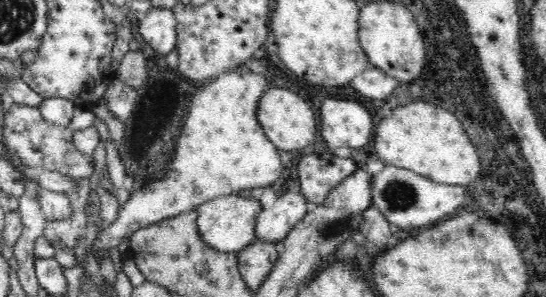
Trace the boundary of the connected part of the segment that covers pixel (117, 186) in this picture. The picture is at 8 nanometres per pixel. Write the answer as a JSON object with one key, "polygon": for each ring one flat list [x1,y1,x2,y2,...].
{"polygon":[[96,116,92,125,94,125,95,128,98,129,98,132,100,133,100,140,103,144,105,143,105,164,107,167,109,179,113,185,113,188,111,188,111,193,113,193,114,196,120,199,120,207,122,207,122,205,124,205,124,203,126,203,126,201,130,197,127,191,122,190,122,183,126,175,124,164,122,163,122,161,120,161,120,157,116,155,115,144,112,141,110,134,108,133,109,129,107,128,107,124,105,123,105,121]]}

